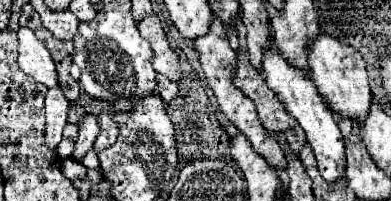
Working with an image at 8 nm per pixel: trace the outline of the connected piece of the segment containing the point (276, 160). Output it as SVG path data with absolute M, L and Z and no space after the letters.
M215 16L215 18L211 20L211 30L209 30L209 34L205 34L203 38L195 38L193 44L195 44L195 50L197 50L197 54L199 54L199 62L201 62L201 66L203 66L203 72L205 72L205 76L207 76L207 82L209 82L209 86L211 86L211 90L213 90L213 94L215 94L215 98L217 98L217 104L219 104L219 108L223 110L223 114L239 128L239 132L243 132L243 134L247 136L247 140L251 142L251 146L267 160L269 166L273 166L275 170L283 170L283 168L287 166L287 162L285 162L285 154L283 154L283 150L281 150L281 144L265 132L265 128L261 126L261 122L259 122L259 118L257 118L257 112L255 112L253 102L231 82L231 78L233 78L233 68L235 68L235 52L233 52L233 48L229 46L227 32L225 32L221 20Z

